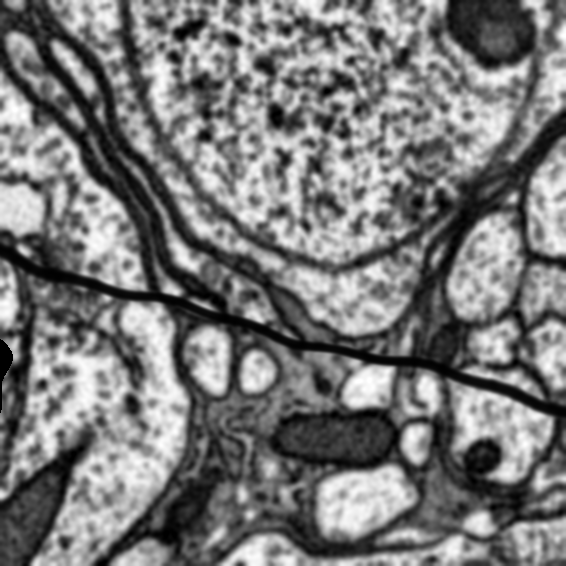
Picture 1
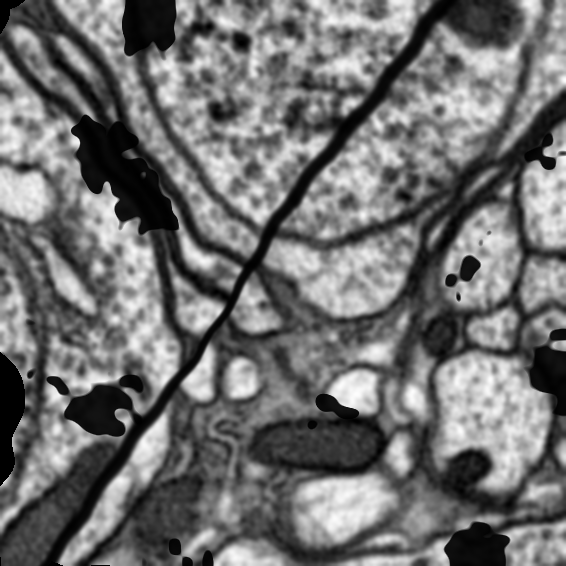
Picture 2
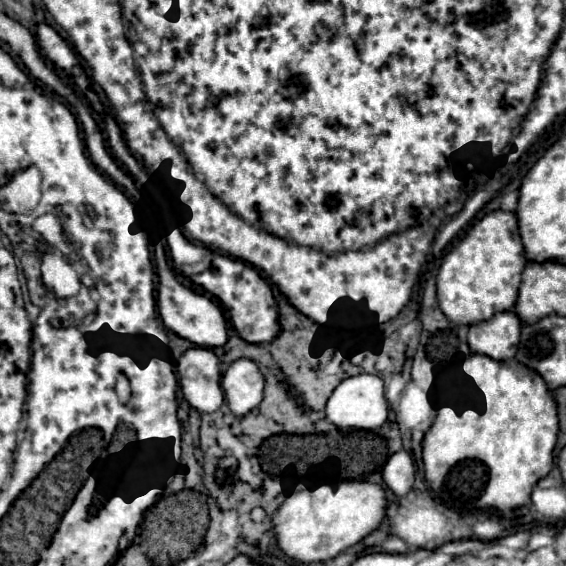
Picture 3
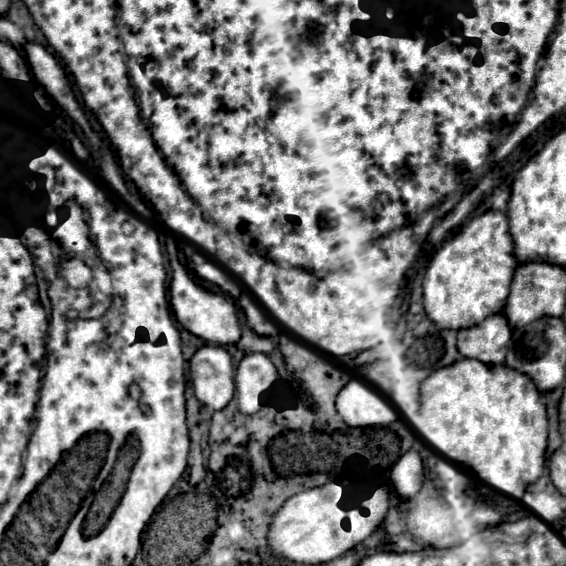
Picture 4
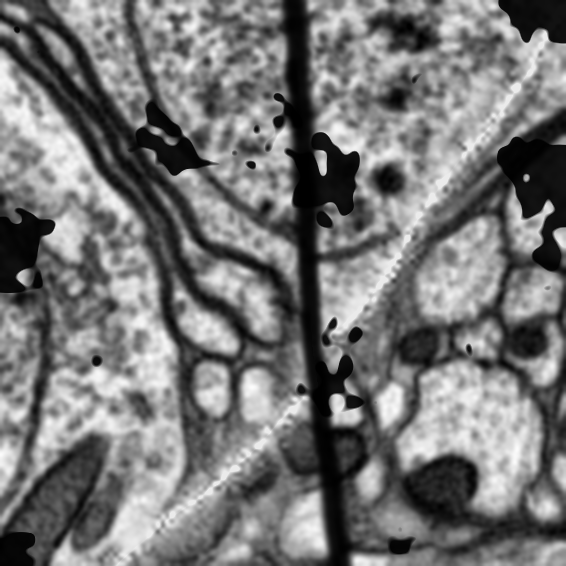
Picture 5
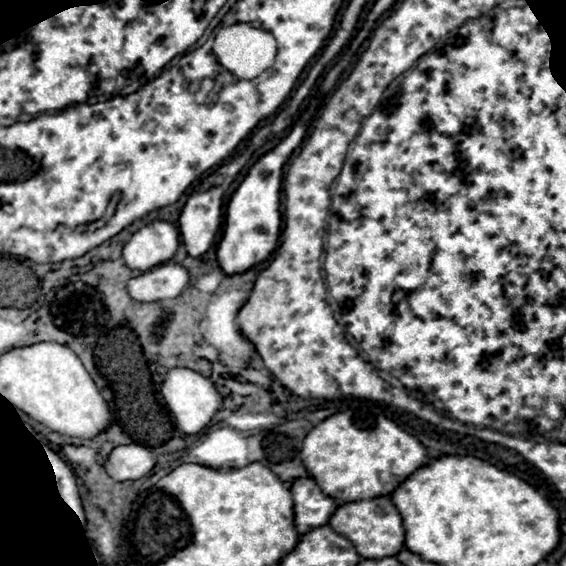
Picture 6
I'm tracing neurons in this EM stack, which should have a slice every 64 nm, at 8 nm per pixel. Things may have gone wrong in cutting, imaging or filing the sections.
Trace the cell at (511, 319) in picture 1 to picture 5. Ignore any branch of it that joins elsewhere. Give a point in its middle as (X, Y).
(482, 342)

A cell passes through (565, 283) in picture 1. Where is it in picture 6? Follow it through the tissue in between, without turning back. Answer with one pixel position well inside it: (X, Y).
(374, 528)

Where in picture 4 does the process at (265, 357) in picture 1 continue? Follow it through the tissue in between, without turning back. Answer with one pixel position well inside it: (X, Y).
(256, 378)

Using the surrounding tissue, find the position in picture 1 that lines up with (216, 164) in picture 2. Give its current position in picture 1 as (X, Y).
(204, 162)

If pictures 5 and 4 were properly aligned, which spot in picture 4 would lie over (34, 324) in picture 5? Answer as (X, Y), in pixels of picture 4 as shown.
(38, 315)

